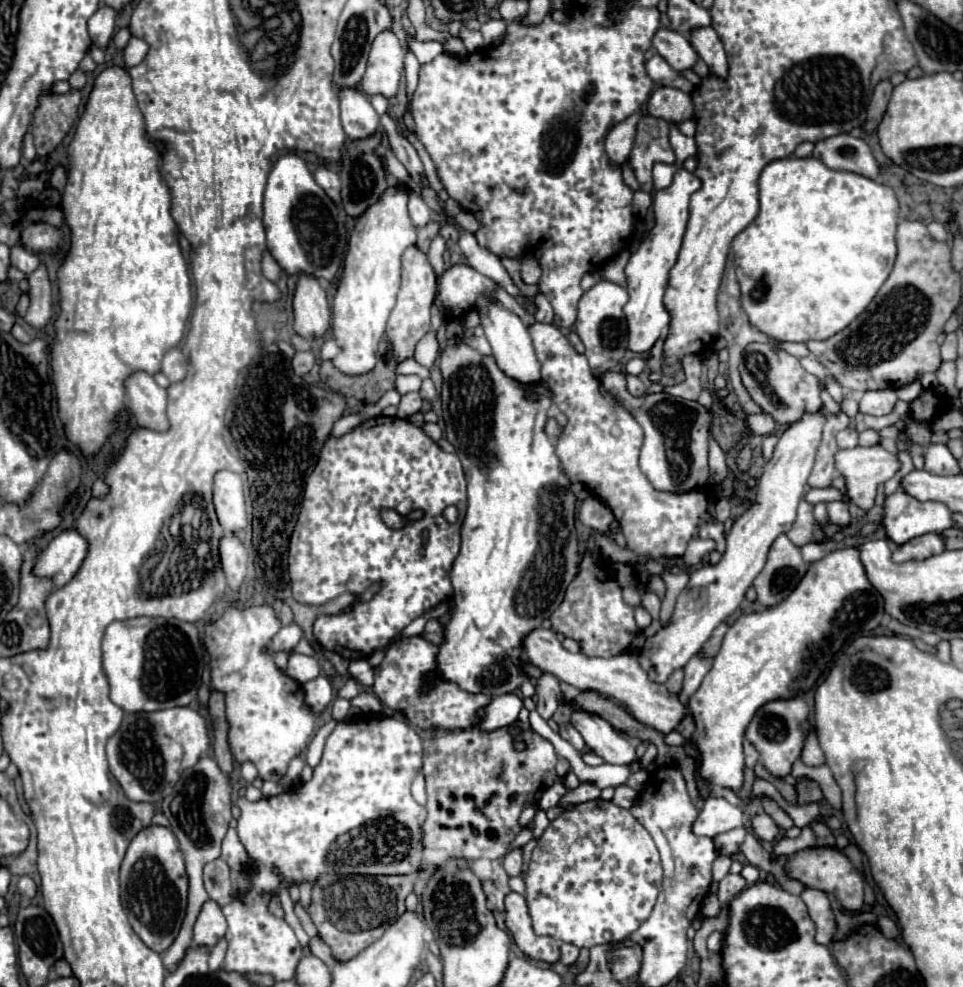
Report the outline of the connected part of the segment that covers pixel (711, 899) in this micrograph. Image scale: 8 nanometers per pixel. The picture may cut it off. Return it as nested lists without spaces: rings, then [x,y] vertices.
[[[709,893],[705,899],[703,899],[703,905],[701,905],[701,913],[705,917],[717,917],[721,911],[721,905],[719,905],[719,899],[715,893]]]

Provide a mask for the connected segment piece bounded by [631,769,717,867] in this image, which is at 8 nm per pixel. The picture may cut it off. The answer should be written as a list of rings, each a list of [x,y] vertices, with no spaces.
[[[659,769],[647,781],[639,803],[631,809],[631,815],[651,833],[663,867],[711,867],[717,857],[713,839],[691,835],[691,823],[695,821],[697,809],[687,793],[685,779],[679,769]]]

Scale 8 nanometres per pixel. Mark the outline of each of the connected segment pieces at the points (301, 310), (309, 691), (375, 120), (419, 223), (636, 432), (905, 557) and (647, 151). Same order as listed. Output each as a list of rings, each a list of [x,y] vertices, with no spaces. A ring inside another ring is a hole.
[[[299,275],[299,283],[293,297],[293,329],[305,339],[319,339],[327,333],[331,311],[327,295],[319,281],[311,275]]]
[[[319,675],[317,679],[303,683],[303,691],[305,691],[303,703],[313,715],[319,715],[333,701],[331,681],[325,675]]]
[[[341,89],[341,125],[349,139],[367,139],[379,129],[379,115],[359,89]]]
[[[411,193],[411,199],[409,199],[409,215],[411,215],[413,225],[415,227],[425,227],[429,223],[429,213],[431,211],[429,211],[427,203],[421,197],[417,197],[417,195]]]
[[[533,323],[527,329],[541,361],[543,381],[551,391],[551,399],[567,415],[565,431],[555,445],[561,471],[571,483],[587,485],[591,495],[609,505],[621,523],[627,547],[655,559],[661,555],[681,557],[691,537],[699,533],[701,515],[709,509],[705,491],[689,491],[683,495],[655,491],[637,465],[643,429],[633,415],[611,393],[603,391],[599,379],[591,373],[587,357],[577,353],[555,325]]]
[[[927,533],[927,535],[919,535],[903,545],[899,545],[893,551],[893,559],[895,563],[903,563],[903,561],[911,561],[911,559],[927,559],[933,555],[939,555],[945,551],[945,543],[941,541],[941,537],[937,533]]]
[[[643,115],[637,123],[635,147],[629,155],[629,165],[635,171],[641,191],[653,191],[651,169],[655,161],[675,163],[675,153],[669,145],[669,123],[651,115]]]

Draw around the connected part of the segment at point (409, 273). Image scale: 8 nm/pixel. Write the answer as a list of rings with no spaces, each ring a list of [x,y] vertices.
[[[409,247],[403,253],[403,283],[401,291],[397,295],[397,303],[391,311],[389,323],[387,323],[387,337],[391,339],[395,359],[399,363],[407,357],[413,357],[417,341],[431,331],[431,303],[435,301],[437,295],[437,279],[435,273],[427,261],[427,255],[421,253],[417,247]]]

